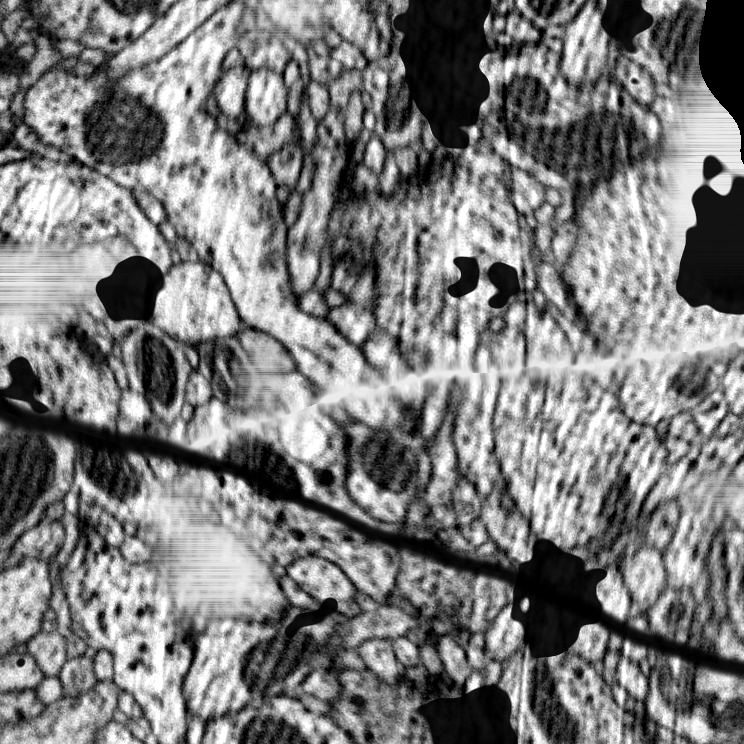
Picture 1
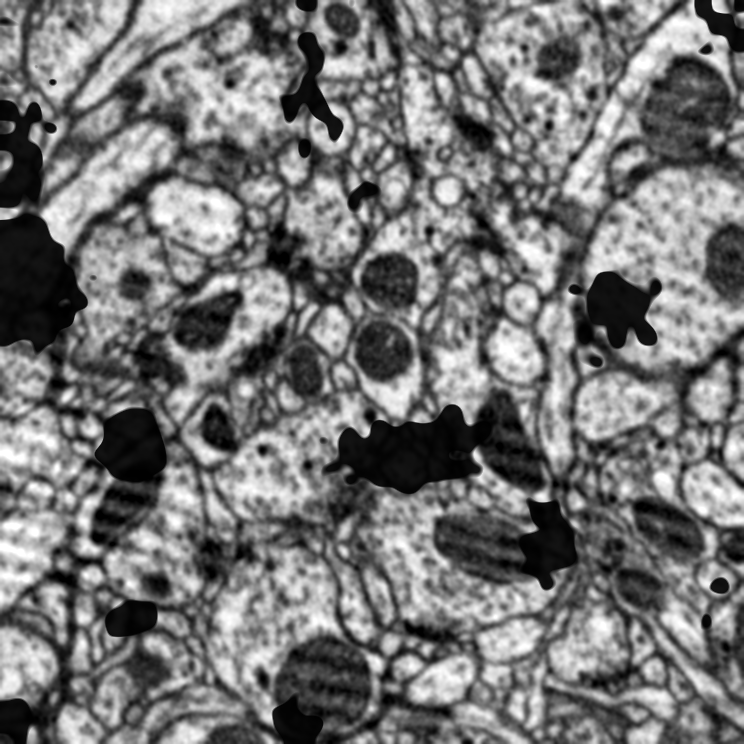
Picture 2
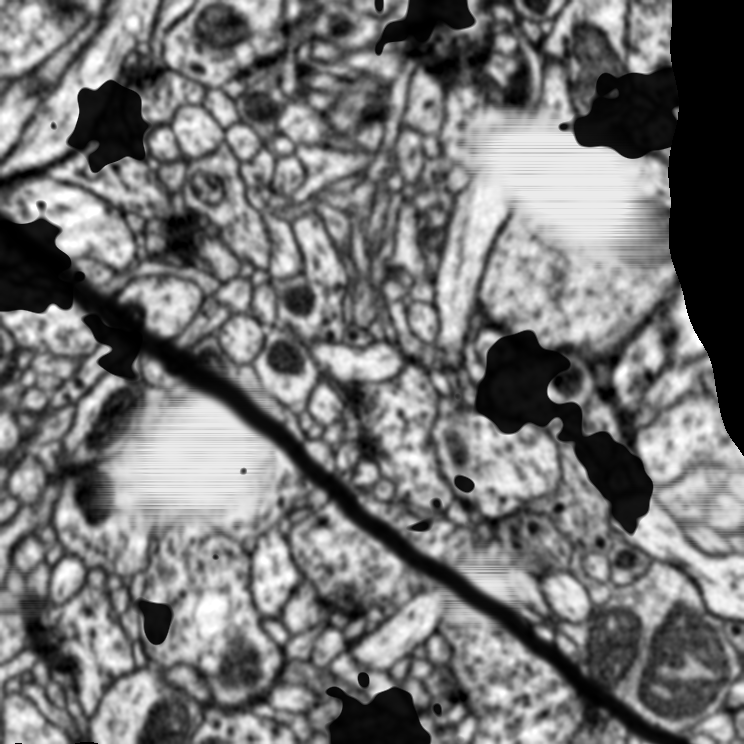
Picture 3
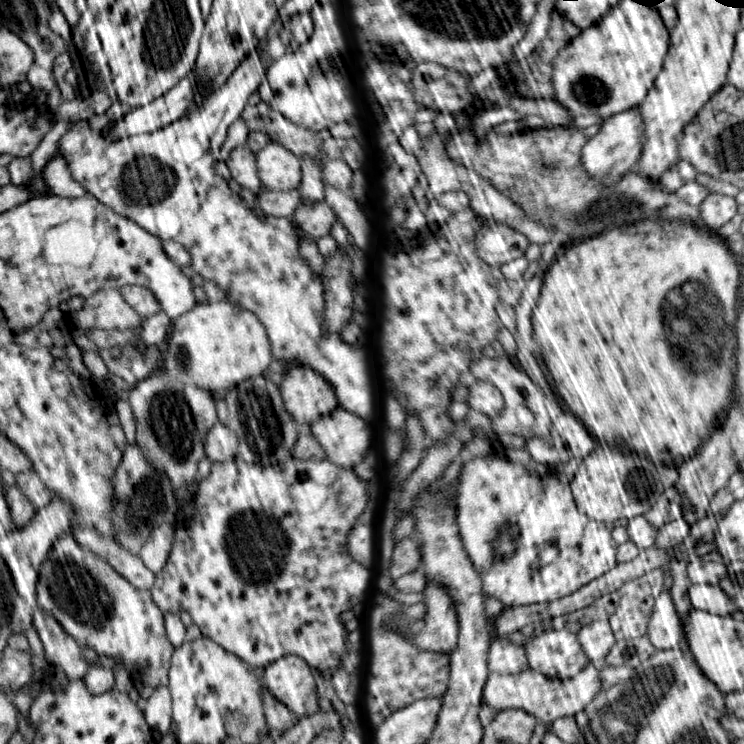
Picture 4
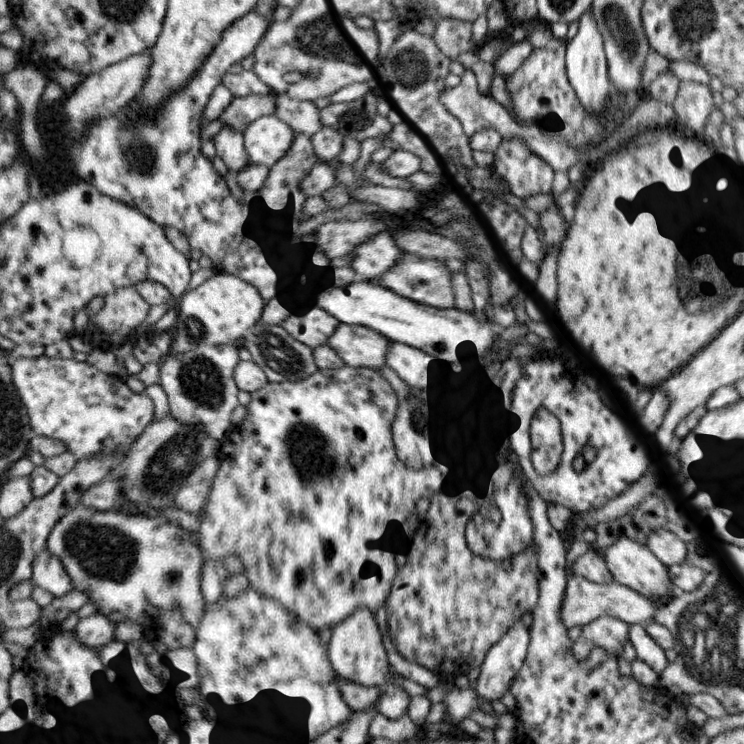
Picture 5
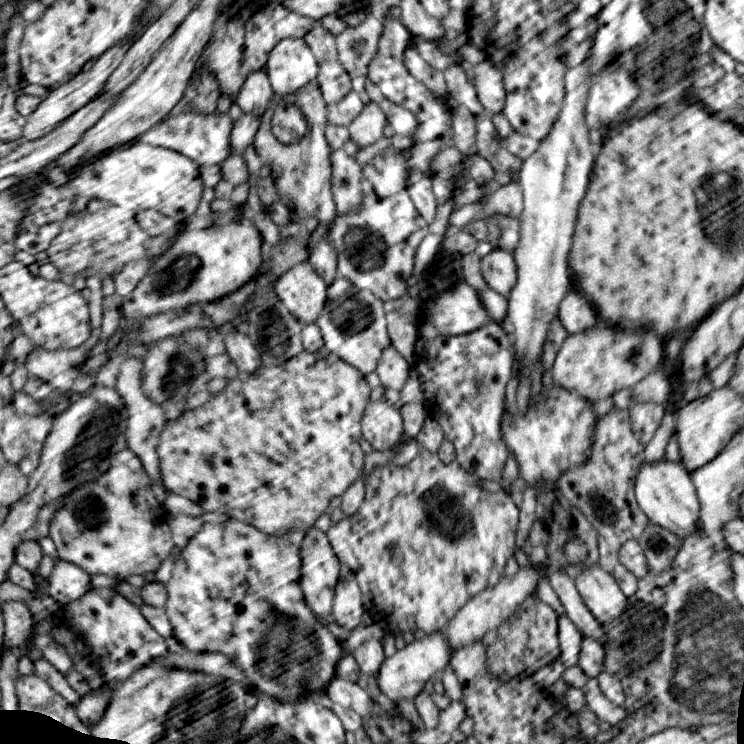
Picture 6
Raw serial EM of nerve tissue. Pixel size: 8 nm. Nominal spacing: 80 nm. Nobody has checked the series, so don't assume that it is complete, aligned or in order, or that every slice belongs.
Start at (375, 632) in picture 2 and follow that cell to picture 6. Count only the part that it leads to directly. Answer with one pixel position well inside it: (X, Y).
(322, 566)

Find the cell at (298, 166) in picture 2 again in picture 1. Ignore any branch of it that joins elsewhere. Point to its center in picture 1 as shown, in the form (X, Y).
(231, 90)

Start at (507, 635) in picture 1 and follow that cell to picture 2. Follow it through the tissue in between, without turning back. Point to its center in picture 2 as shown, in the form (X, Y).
(446, 682)

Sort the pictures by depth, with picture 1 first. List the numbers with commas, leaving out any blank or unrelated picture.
1, 4, 5, 3, 6, 2

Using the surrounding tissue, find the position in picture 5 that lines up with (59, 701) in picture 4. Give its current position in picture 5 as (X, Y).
(48, 642)

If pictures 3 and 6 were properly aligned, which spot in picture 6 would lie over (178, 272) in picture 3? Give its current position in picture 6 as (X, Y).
(238, 218)

